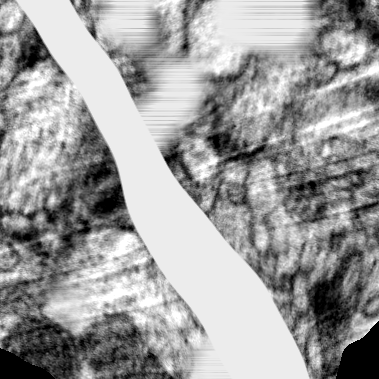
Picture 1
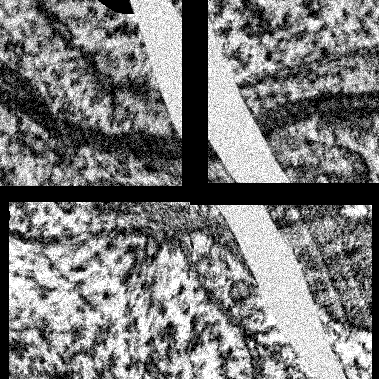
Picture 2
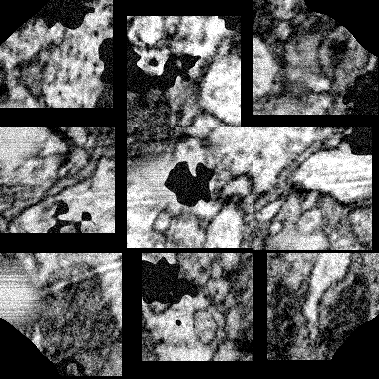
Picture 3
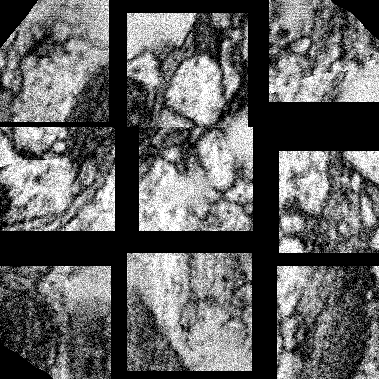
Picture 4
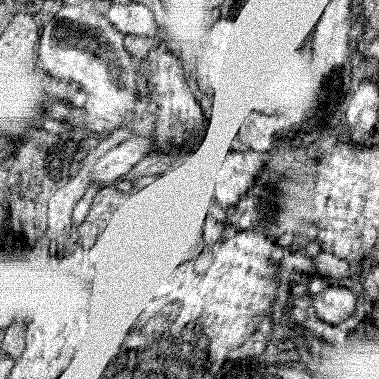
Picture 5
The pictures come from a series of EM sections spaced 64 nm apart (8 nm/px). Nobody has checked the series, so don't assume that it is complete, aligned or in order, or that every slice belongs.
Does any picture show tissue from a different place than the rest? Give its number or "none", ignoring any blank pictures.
2

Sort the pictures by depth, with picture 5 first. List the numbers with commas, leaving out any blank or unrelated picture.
5, 1, 3, 4

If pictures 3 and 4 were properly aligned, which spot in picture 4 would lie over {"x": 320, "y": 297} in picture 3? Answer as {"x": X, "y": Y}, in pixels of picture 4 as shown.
{"x": 375, "y": 292}

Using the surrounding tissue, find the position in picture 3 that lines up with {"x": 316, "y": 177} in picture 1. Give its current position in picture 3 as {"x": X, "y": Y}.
{"x": 276, "y": 228}

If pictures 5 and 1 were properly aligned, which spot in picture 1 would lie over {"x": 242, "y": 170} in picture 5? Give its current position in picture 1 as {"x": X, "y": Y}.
{"x": 190, "y": 151}

